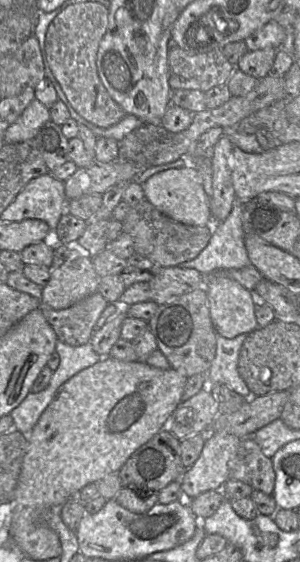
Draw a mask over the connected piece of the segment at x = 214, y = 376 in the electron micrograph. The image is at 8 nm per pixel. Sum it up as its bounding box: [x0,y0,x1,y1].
[208,333,248,385]

